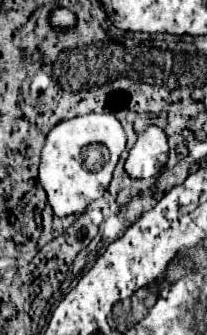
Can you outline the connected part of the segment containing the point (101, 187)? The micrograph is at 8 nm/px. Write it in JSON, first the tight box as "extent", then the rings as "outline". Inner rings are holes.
{"extent":[39,114,125,216],"outline":[[[85,114],[59,122],[49,134],[41,152],[39,182],[57,216],[79,214],[85,206],[103,196],[111,182],[113,168],[125,150],[125,132],[113,114]]]}

